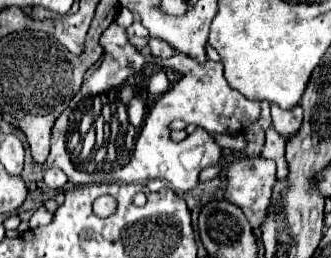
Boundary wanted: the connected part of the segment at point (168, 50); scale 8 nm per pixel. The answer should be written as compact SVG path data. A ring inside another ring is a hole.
M149 38L149 50L153 56L161 56L161 58L171 58L175 54L175 48L169 42L157 38Z

